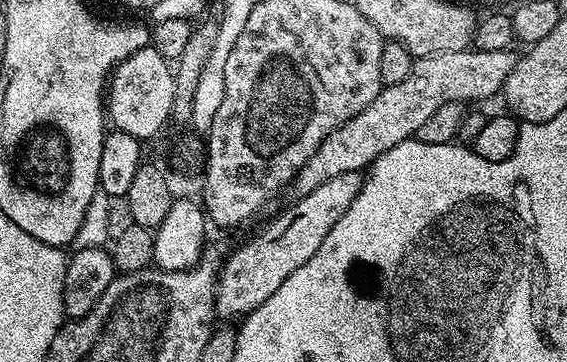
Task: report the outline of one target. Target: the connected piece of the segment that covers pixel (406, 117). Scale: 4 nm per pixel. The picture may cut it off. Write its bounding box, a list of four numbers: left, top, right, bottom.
[292,51,516,197]

